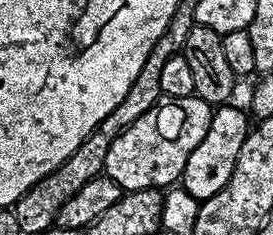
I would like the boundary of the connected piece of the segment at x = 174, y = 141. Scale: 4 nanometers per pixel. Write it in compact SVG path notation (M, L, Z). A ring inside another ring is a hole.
M194 93L182 98L162 97L161 101L154 104L151 109L143 112L143 116L135 120L135 124L131 124L126 130L119 132L119 136L115 136L111 148L107 148L103 173L111 180L115 180L115 184L119 184L125 192L172 187L180 179L183 167L187 165L187 156L191 156L191 152L195 152L196 146L199 145L199 140L207 136L213 111L214 107L210 103L204 102Z

